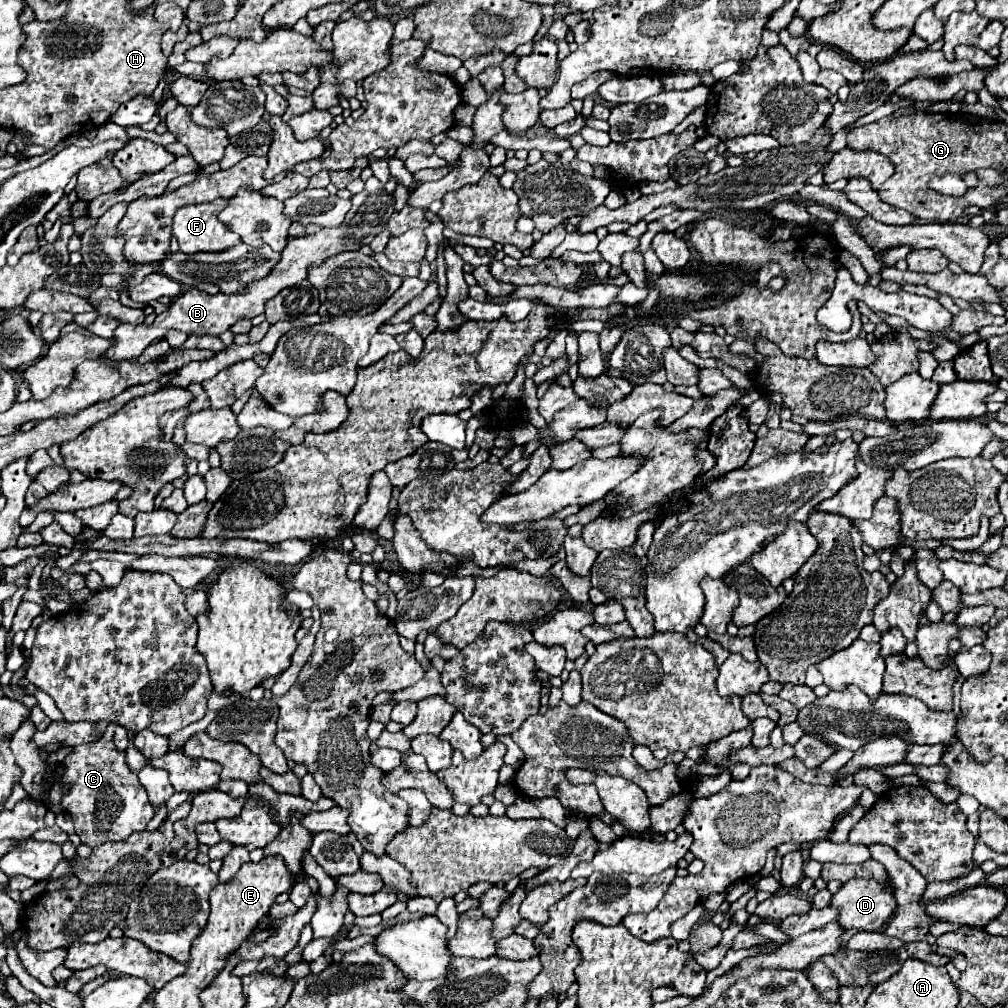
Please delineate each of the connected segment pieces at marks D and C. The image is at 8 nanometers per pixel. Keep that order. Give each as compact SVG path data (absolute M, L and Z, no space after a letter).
M850 880L832 896L832 908L838 910L842 928L876 932L896 910L896 900L890 884L882 886L874 880Z
M108 724L100 740L74 746L64 758L64 774L56 780L62 790L62 810L72 816L76 834L84 844L96 848L108 840L126 840L134 832L142 832L154 810L138 776L128 768L124 750L114 746L116 724Z

